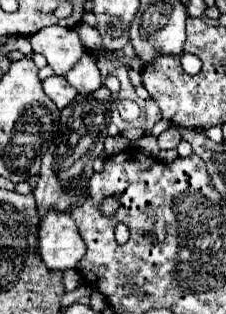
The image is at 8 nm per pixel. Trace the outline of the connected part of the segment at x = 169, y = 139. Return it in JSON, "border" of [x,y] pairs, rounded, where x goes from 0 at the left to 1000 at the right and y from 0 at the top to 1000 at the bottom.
{"border":[[[748,401],[730,420],[712,420],[695,433],[695,452],[704,452],[704,471],[712,478],[748,478],[748,471],[783,471],[801,433],[792,433],[792,414],[783,401]]]}

